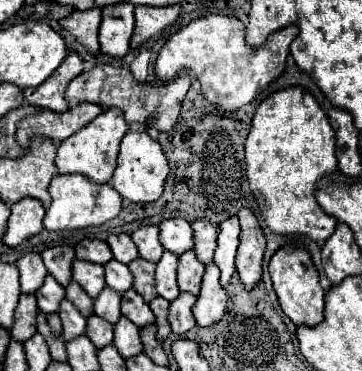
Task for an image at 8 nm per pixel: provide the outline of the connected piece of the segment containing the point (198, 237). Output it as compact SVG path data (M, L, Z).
M198 220L198 222L192 222L192 230L194 230L194 252L198 260L204 266L208 266L214 260L216 228L206 220Z

